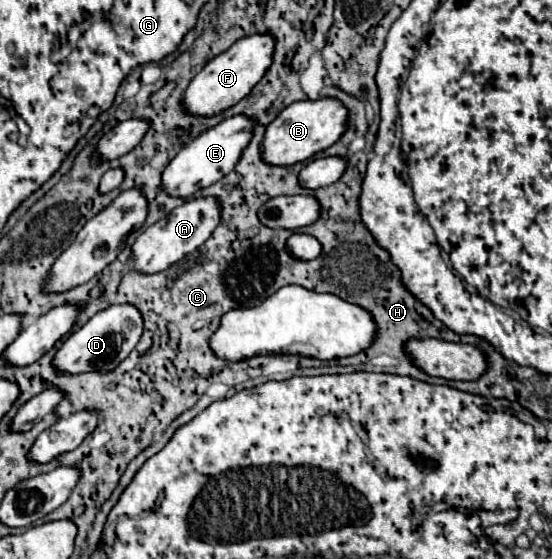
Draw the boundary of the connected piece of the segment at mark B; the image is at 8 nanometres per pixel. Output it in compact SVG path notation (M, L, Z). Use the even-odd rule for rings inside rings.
M319 97L315 101L305 99L283 109L277 119L267 127L263 159L271 165L295 165L307 161L319 151L331 147L349 127L349 109L333 97Z

